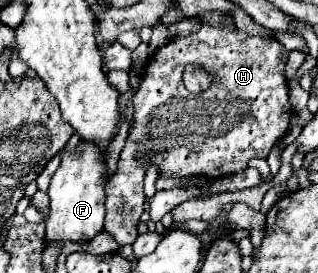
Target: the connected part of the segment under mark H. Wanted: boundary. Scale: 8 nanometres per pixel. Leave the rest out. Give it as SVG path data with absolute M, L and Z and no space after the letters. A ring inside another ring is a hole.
M201 22L197 32L189 36L175 36L169 44L159 48L141 78L137 94L133 96L135 126L121 150L117 172L107 180L107 214L105 232L109 232L121 246L133 244L137 238L137 224L143 214L143 176L149 164L157 164L159 172L167 176L207 176L221 178L247 168L251 158L267 158L273 144L277 144L289 130L293 110L289 104L287 76L285 76L285 48L275 38L251 36L229 26L211 26ZM187 64L203 66L211 72L213 82L207 90L193 94L183 86L183 70Z

